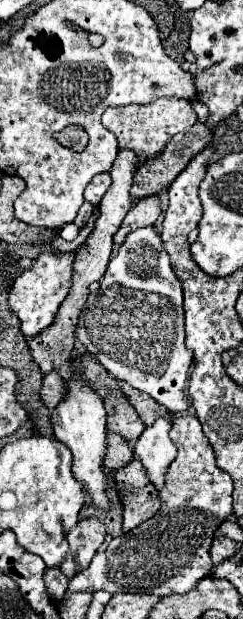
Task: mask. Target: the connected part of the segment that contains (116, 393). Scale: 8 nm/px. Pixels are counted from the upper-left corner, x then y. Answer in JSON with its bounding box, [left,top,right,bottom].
[80,354,144,440]

